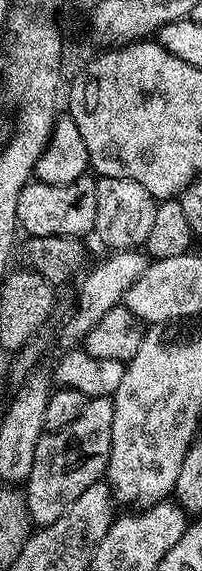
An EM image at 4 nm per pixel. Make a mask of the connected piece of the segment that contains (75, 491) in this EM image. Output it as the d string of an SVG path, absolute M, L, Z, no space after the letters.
M90 397L83 411L67 427L46 431L35 443L35 463L31 463L31 475L23 483L27 511L34 526L55 523L91 483L102 480L109 468L111 455L111 423L113 422L113 398Z

